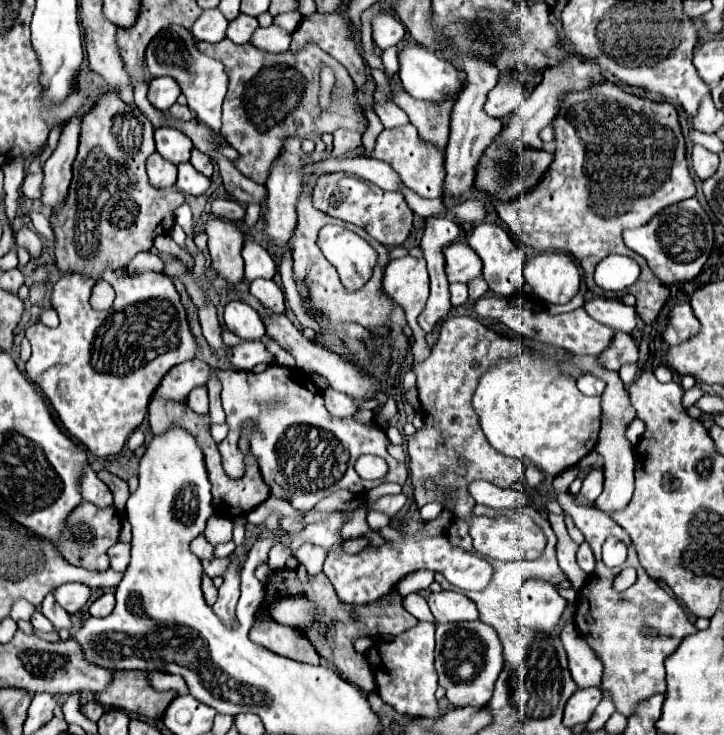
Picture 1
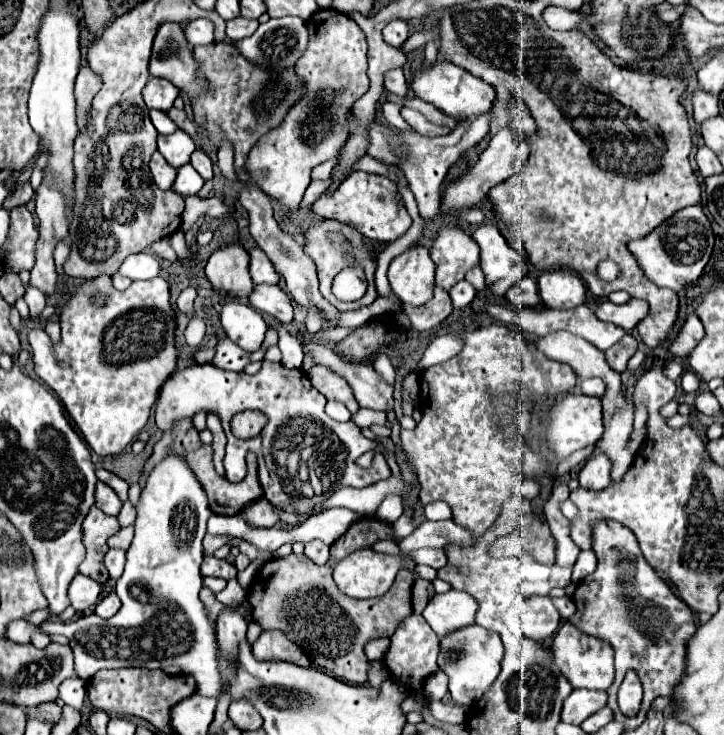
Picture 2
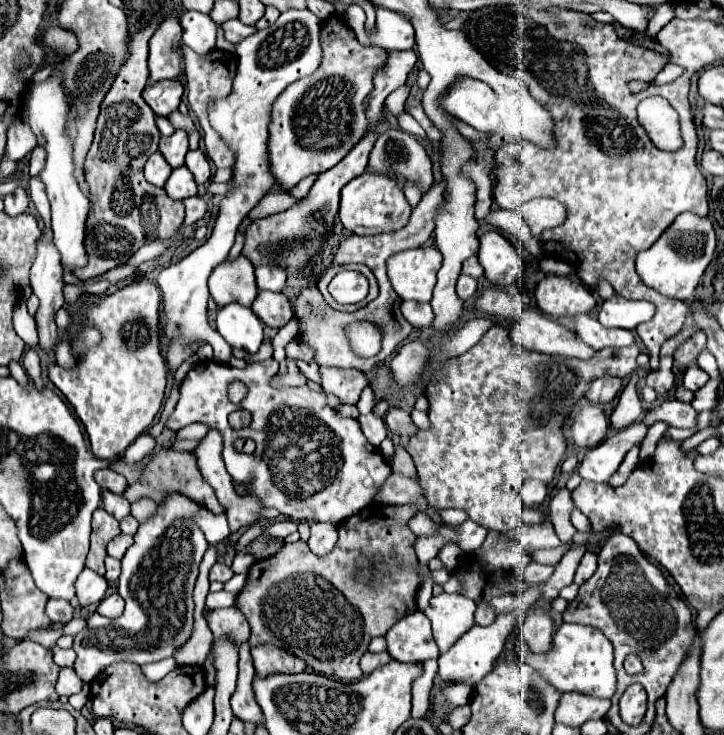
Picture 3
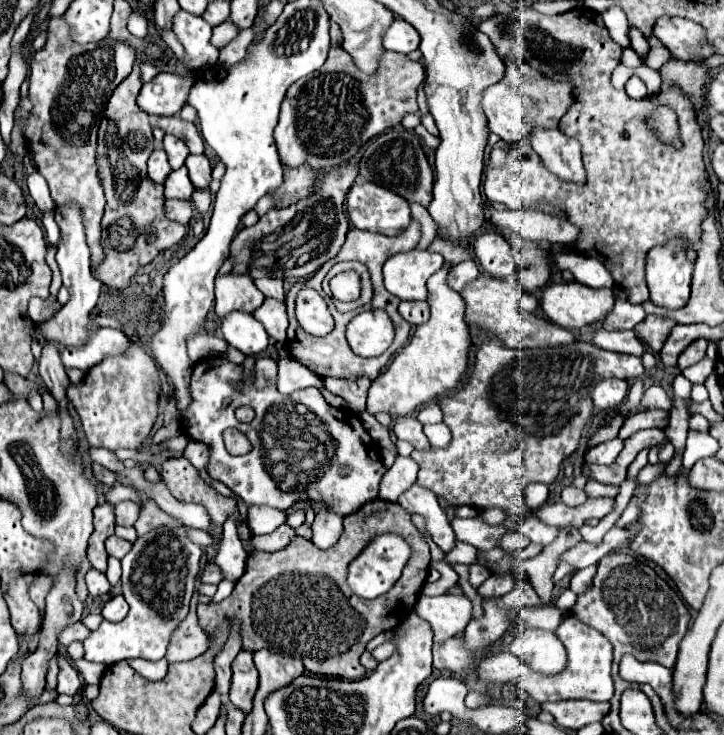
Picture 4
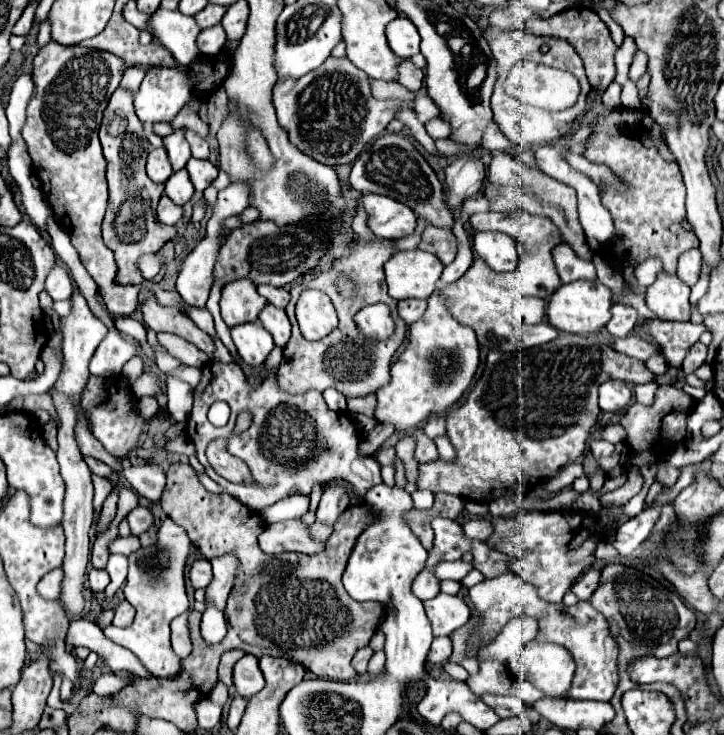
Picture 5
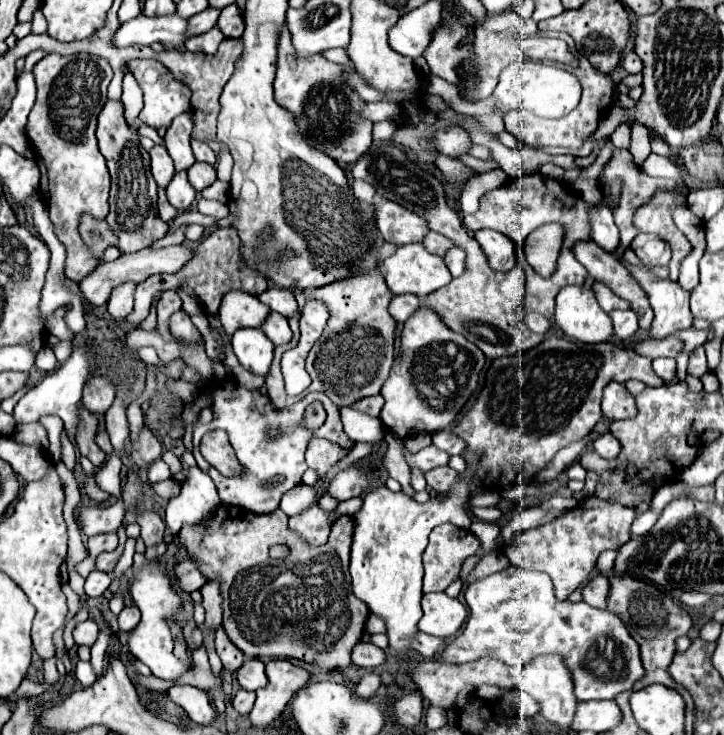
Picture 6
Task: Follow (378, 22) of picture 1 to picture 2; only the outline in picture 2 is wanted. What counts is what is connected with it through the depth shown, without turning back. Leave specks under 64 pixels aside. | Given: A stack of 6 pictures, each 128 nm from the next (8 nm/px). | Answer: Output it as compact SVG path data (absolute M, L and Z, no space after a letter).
M390 20L390 22L384 26L382 34L384 34L384 40L386 40L390 46L402 48L402 44L404 44L404 42L408 40L408 36L410 36L410 26L408 26L406 20Z

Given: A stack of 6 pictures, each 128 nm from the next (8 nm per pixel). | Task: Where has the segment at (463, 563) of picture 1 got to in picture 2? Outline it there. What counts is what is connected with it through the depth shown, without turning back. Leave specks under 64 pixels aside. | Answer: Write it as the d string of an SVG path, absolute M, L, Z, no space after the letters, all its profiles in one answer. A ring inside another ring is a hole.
M422 548L422 550L416 550L416 552L410 552L408 554L416 564L428 564L432 568L444 568L448 564L448 558L446 558L446 552L444 549L432 549ZM358 550L336 564L334 580L352 598L374 598L388 592L400 568L398 556Z

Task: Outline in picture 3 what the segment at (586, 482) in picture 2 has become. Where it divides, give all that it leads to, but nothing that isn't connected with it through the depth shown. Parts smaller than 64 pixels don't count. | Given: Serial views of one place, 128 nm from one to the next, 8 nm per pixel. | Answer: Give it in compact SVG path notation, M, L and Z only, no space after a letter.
M632 424L606 440L602 440L596 448L590 448L578 468L578 474L584 480L592 482L608 482L608 478L618 470L620 462L624 460L626 452L634 446L640 444L646 436L646 426L644 424Z

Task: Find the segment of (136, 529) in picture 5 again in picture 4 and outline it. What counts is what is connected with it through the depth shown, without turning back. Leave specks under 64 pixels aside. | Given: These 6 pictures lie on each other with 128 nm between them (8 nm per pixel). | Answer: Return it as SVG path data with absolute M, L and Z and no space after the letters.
M120 502L116 504L116 524L120 526L134 526L140 514L140 504L136 502Z

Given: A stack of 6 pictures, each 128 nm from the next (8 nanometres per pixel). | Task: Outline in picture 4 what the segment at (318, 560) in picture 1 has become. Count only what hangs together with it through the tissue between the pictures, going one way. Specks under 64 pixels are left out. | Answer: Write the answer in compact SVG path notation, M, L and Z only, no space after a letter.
M322 508L316 512L316 518L312 522L312 532L314 532L312 542L318 548L330 548L338 542L342 534L342 518L330 508Z

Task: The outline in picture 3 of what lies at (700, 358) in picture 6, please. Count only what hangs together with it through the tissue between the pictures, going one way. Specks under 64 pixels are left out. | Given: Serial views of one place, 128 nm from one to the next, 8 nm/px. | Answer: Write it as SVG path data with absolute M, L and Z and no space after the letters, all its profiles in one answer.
M698 330L694 336L690 336L676 352L674 352L674 362L680 368L686 368L696 362L696 356L706 348L706 334Z

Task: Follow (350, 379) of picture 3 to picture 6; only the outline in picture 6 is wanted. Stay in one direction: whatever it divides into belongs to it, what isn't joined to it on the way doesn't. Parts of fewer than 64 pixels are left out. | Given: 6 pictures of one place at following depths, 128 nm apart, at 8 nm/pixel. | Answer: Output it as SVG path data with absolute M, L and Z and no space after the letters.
M376 394L372 398L362 398L362 400L358 400L358 402L352 404L354 410L366 412L368 416L378 416L380 410L382 410L382 406L384 406L384 398L380 394Z

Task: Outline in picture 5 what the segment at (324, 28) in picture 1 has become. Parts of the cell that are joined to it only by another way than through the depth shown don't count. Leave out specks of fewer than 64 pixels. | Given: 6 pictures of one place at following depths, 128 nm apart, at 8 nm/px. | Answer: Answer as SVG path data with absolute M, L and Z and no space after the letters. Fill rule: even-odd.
M328 58L320 68L312 70L310 74L296 78L296 80L280 80L274 86L274 108L278 114L278 122L288 130L290 142L296 144L304 154L312 156L314 160L330 166L338 164L352 164L364 146L374 140L376 136L384 134L386 124L396 116L396 110L408 106L406 102L398 100L376 100L370 94L370 82L364 72L360 72L348 58ZM404 60L404 62L398 66L398 70L400 70L398 82L400 82L402 86L406 86L406 88L412 90L412 92L416 92L416 90L422 86L424 72L422 72L420 68L416 68L410 60Z

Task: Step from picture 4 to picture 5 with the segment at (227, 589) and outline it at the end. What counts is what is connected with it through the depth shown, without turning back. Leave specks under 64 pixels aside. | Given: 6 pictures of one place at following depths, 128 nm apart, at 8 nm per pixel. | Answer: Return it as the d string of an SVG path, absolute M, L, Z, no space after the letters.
M208 604L206 612L202 614L200 632L202 632L202 638L206 640L206 644L210 644L210 646L212 644L218 644L226 636L224 614L220 610L216 610L212 604Z

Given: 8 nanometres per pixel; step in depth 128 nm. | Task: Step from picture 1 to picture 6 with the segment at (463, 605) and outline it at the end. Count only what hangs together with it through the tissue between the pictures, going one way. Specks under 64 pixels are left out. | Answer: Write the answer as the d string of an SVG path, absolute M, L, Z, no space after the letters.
M444 592L424 594L422 610L424 614L418 622L418 630L438 638L450 638L456 634L468 614L456 598L450 598Z

